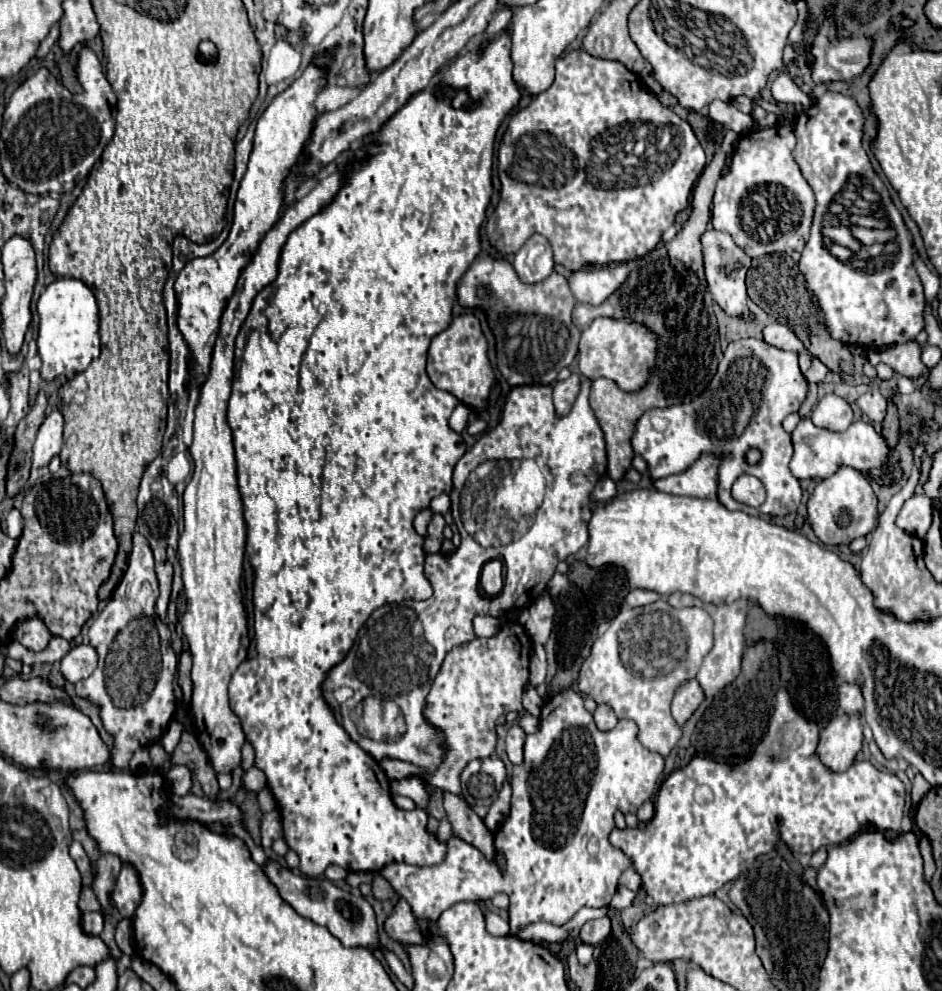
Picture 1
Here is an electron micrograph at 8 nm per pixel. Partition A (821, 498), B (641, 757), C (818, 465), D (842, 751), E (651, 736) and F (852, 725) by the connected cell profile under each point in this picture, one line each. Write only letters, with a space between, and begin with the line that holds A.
A
B
C
D F
E

